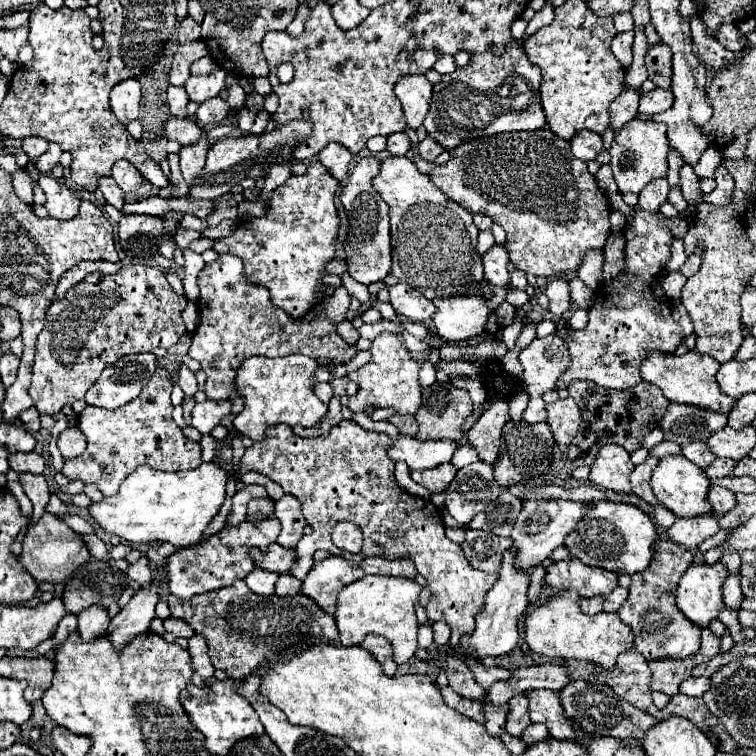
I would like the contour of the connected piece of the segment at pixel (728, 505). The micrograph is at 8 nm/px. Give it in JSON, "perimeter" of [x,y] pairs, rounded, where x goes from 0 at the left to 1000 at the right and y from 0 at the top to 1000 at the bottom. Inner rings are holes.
{"perimeter":[[[940,643],[938,664],[940,664],[943,675],[948,675],[951,680],[959,680],[959,677],[964,677],[964,675],[970,675],[975,669],[972,653],[959,648],[959,646],[951,646],[951,643]]]}

